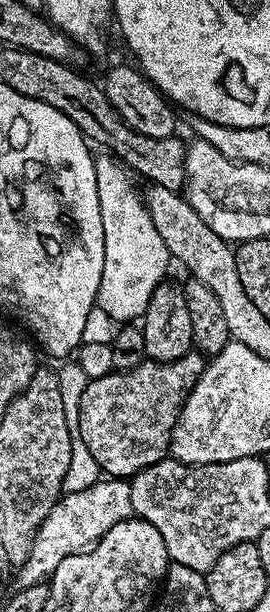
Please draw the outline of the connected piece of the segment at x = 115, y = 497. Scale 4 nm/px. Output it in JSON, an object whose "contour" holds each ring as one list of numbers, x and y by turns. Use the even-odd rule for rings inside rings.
{"contour":[[99,479,91,487,83,491,65,493,60,501,51,507,47,519,39,527,35,539,31,543,31,551,25,564,16,570,17,585,22,589,32,585,48,582,53,573,67,559,76,553,83,553,95,544,115,523,128,521,134,516,131,507,131,491,129,481,125,479]]}

